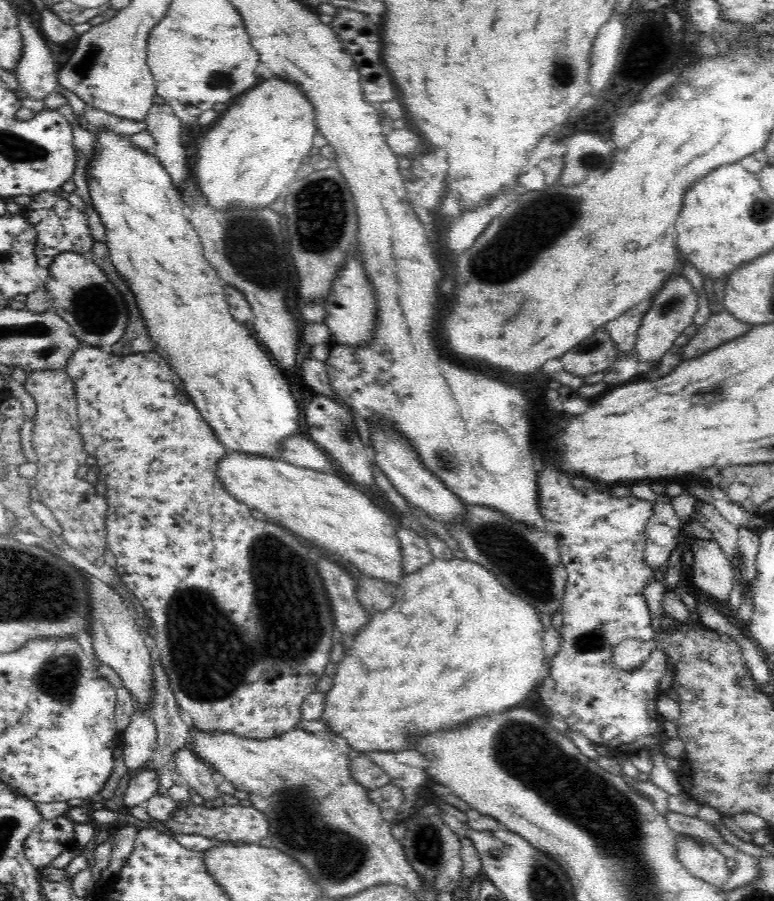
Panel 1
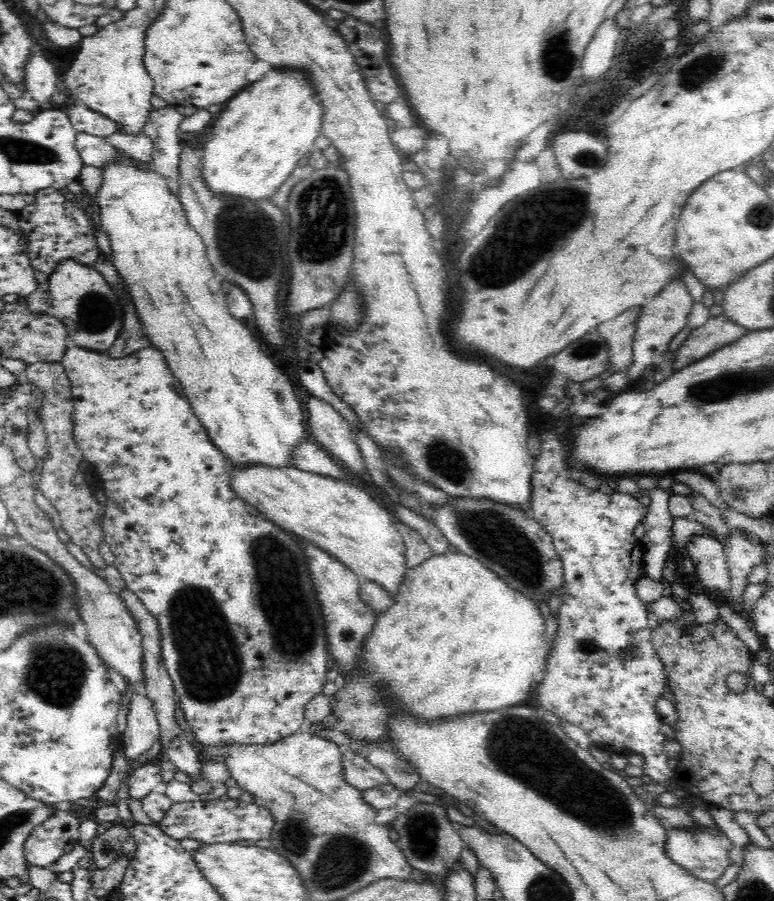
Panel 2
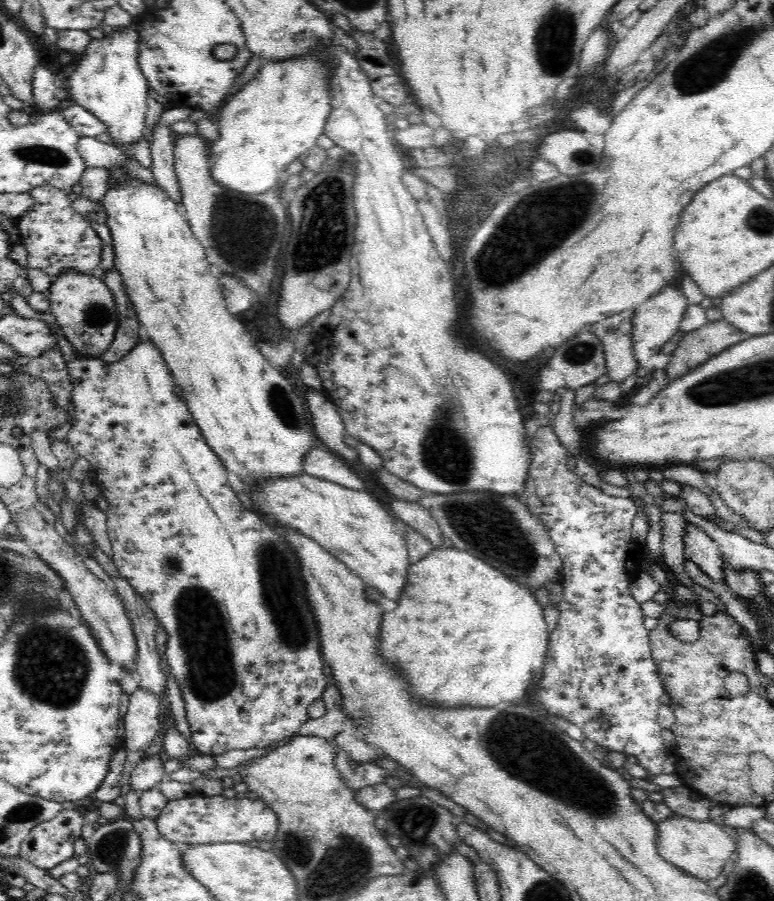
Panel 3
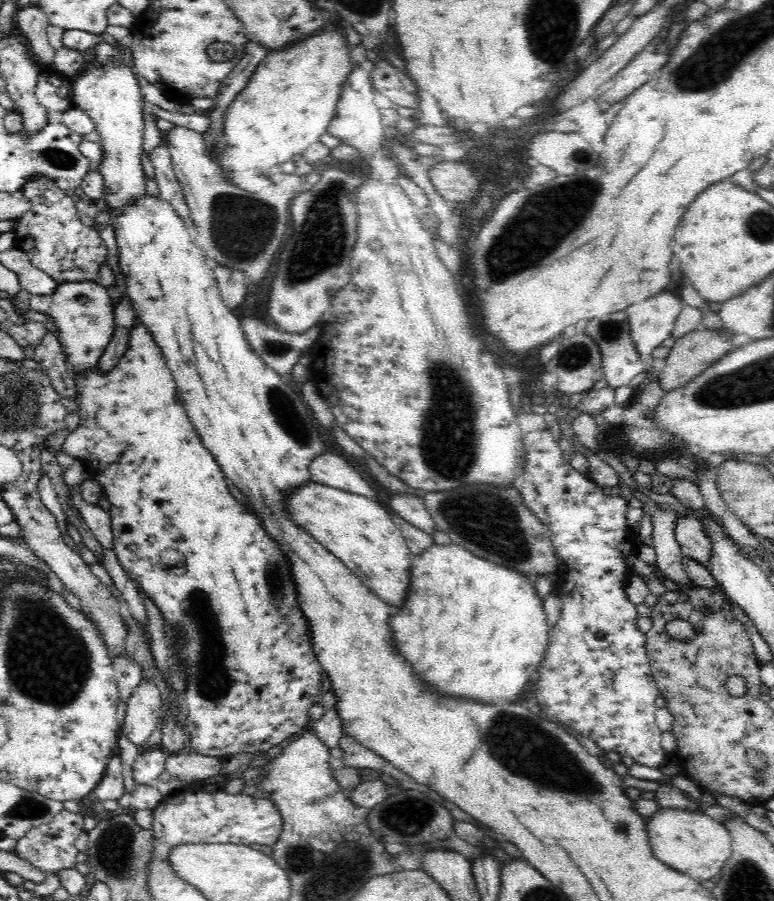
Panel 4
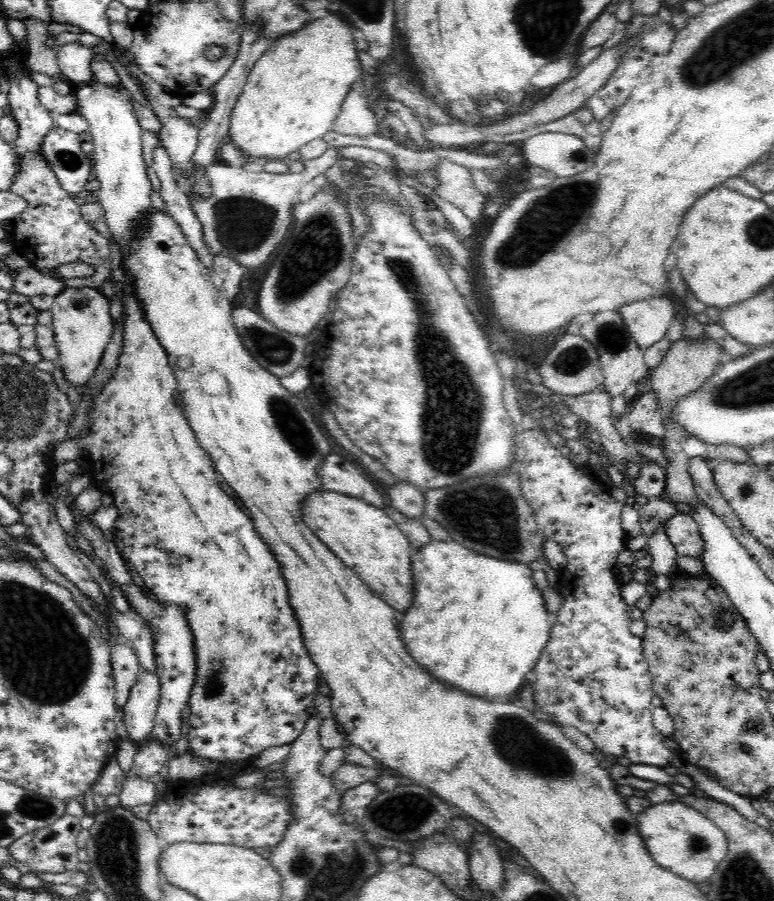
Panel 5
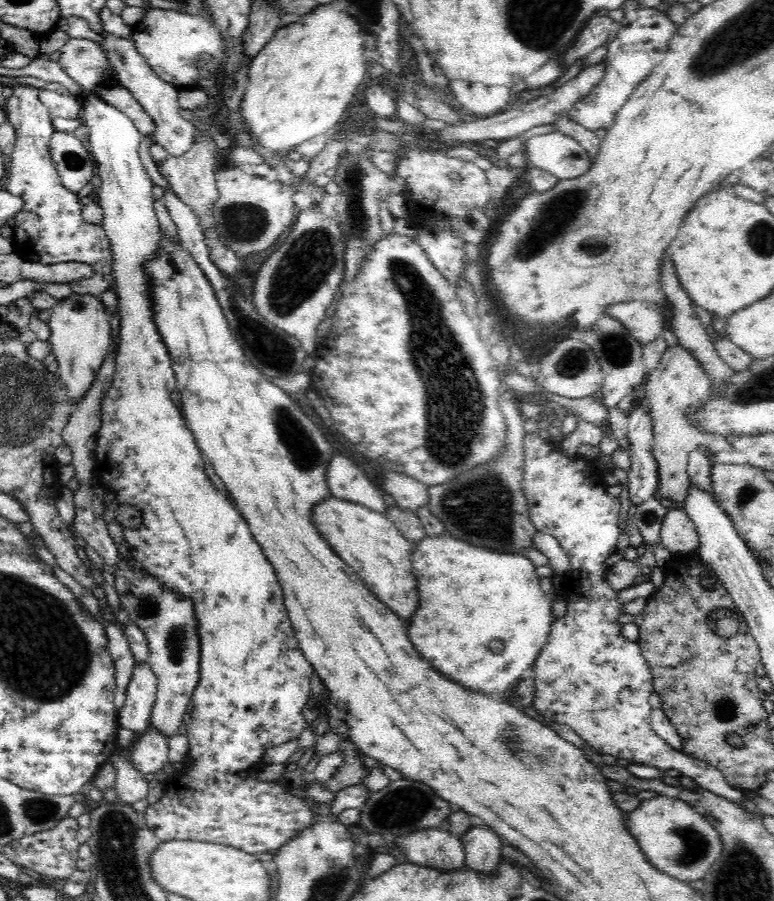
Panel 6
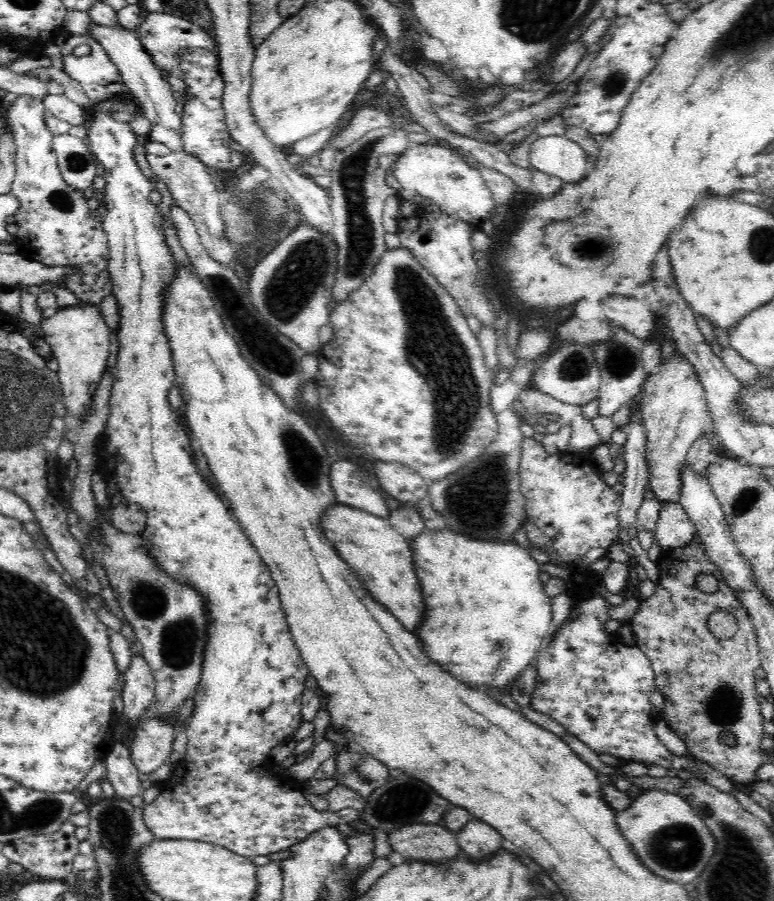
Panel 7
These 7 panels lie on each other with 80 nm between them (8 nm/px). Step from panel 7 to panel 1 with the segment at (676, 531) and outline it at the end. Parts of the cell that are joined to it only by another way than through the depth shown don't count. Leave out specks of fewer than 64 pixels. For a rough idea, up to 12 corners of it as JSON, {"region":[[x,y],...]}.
{"region":[[695,539],[691,581],[708,600],[729,602],[732,564],[715,540]]}

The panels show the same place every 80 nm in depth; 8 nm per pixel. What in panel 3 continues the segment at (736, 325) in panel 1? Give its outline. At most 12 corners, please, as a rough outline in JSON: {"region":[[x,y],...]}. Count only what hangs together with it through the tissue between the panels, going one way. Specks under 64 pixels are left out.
{"region":[[726,321],[687,332],[666,366],[668,381],[742,340]]}

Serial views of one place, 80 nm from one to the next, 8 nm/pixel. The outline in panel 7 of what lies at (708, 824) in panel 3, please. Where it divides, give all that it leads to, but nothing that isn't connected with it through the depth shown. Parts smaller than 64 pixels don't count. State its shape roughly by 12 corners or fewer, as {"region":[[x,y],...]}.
{"region":[[642,789],[618,828],[648,870],[678,884],[716,852],[681,796]]}

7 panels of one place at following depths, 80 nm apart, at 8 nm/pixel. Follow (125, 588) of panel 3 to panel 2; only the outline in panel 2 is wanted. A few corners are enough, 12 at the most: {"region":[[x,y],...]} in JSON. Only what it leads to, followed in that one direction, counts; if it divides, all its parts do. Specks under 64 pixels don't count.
{"region":[[132,590],[118,591],[144,649],[144,694],[154,703],[164,784],[177,772],[170,742],[183,736],[177,696],[161,655],[155,616]]}

